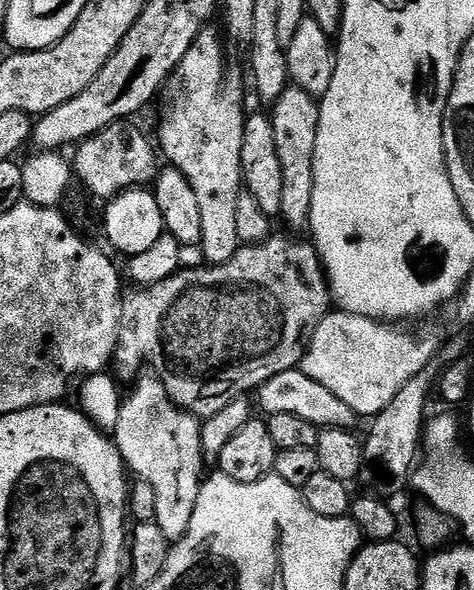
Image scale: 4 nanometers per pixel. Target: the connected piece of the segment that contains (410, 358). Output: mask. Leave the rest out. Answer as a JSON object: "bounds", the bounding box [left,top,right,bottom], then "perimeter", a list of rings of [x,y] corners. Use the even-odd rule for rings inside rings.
{"bounds":[299,311,442,417],"perimeter":[[[329,311],[318,322],[318,330],[310,338],[299,369],[314,378],[314,382],[326,386],[341,402],[346,402],[357,417],[374,417],[386,410],[394,402],[394,394],[434,359],[442,343],[442,335],[432,324],[417,332],[404,333],[396,328],[399,327],[358,314]]]}

